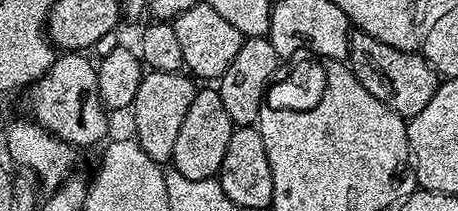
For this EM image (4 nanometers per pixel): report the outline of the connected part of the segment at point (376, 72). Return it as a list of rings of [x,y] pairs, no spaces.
[[[364,31],[351,32],[346,62],[351,67],[354,77],[358,77],[358,82],[370,94],[378,97],[378,101],[382,101],[406,121],[422,113],[422,109],[426,109],[430,97],[434,97],[442,82],[441,76],[424,60],[423,54],[382,45],[382,41],[370,37]]]

